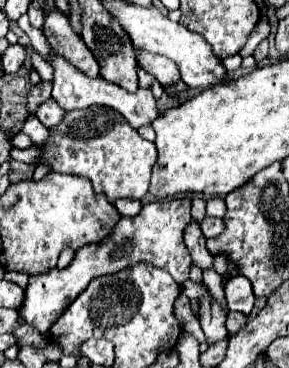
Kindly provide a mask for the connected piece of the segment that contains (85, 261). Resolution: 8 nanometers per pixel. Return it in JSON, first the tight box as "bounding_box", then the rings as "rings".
{"bounding_box":[19,197,191,333],"rings":[[[183,197],[171,201],[153,201],[145,205],[137,217],[123,217],[101,243],[83,245],[83,249],[77,249],[75,259],[65,269],[55,267],[47,273],[31,275],[19,313],[29,325],[45,333],[59,319],[59,313],[63,313],[63,309],[67,309],[67,305],[91,283],[91,279],[107,273],[117,273],[139,261],[167,271],[179,285],[183,285],[189,279],[191,265],[191,257],[187,253],[187,247],[183,245],[183,231],[191,221],[189,211],[191,199]]]}

